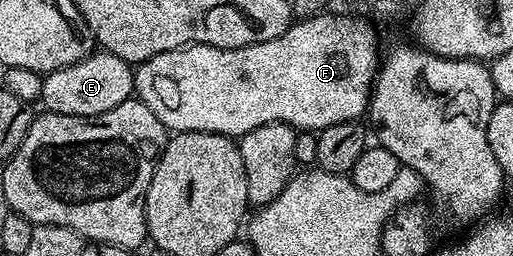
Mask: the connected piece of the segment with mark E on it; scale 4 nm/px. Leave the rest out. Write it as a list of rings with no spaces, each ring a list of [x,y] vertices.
[[[94,52],[67,68],[44,75],[45,83],[39,102],[50,114],[94,118],[103,112],[111,112],[111,108],[119,108],[119,104],[134,97],[134,73],[134,67],[119,56]]]

